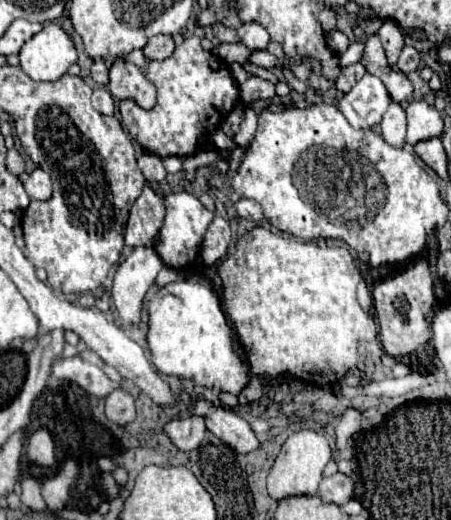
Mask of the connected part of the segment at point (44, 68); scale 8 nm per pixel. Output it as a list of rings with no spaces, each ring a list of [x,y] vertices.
[[[46,22],[20,50],[20,68],[32,80],[56,82],[76,62],[76,48],[58,22]]]

